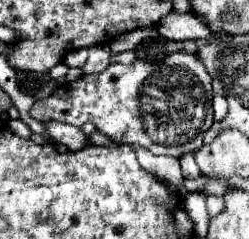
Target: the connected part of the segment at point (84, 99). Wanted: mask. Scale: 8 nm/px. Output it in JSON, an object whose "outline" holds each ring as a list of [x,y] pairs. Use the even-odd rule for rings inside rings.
{"outline":[[[172,53],[160,63],[146,63],[136,59],[130,65],[108,65],[102,73],[82,75],[72,83],[60,85],[50,97],[40,99],[32,105],[30,115],[38,121],[62,121],[68,125],[94,123],[96,131],[110,137],[114,143],[142,145],[154,155],[182,157],[186,153],[196,153],[204,145],[204,133],[212,127],[212,85],[210,75],[202,67],[198,55]]]}

